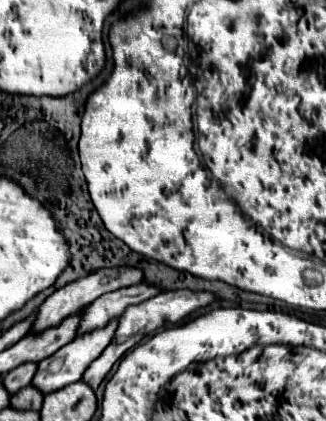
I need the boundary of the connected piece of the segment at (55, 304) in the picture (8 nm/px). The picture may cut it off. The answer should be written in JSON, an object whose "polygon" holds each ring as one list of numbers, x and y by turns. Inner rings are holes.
{"polygon":[[98,269,98,273,90,273,90,277,82,277,78,281,68,283,62,289,56,289,42,303,42,307,40,307,38,315,36,315,36,323,34,323,32,331,44,331,48,327,60,325,60,321,64,317,68,317,68,315,84,309,86,305,90,305,90,301,98,299,100,295,110,293,110,291,116,291,116,289,122,289,122,287,130,287,130,285,136,285,136,283,142,283,142,273,138,273,138,269]]}

